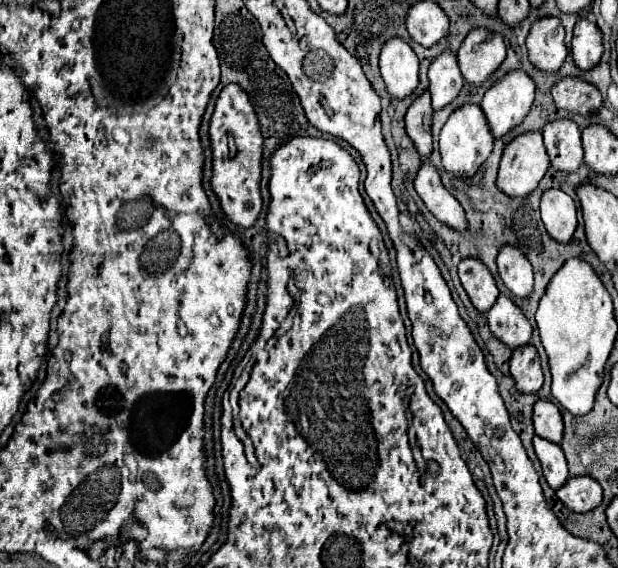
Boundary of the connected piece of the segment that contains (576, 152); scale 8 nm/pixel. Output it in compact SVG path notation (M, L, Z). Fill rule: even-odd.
M557 119L543 127L545 149L551 167L561 173L575 173L583 163L581 131L571 119Z

